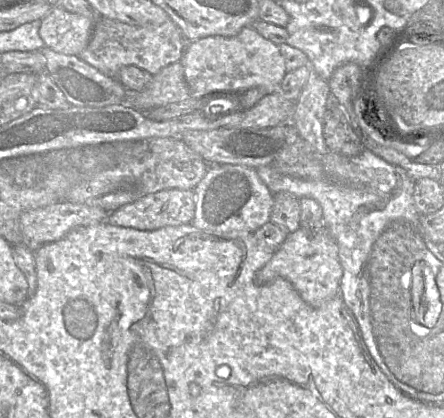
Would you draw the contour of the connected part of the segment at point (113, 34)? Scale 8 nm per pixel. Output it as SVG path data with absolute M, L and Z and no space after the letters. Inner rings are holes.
M99 17L93 36L79 58L101 73L116 78L124 66L137 66L151 75L170 64L179 62L185 50L185 39L179 27L171 20L160 25L133 26L117 20Z

